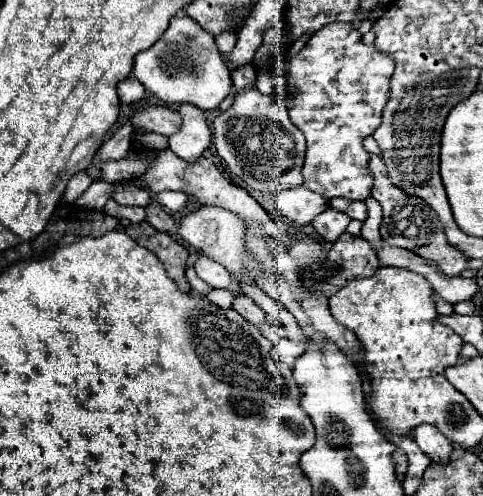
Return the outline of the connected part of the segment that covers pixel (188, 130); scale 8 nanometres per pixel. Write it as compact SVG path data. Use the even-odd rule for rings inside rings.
M181 104L179 114L183 118L183 126L179 132L169 136L169 148L185 162L195 162L203 156L203 152L211 146L211 132L205 120L203 110L195 106Z

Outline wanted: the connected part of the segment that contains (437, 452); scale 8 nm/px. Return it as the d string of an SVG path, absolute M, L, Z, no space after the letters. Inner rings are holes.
M423 424L421 428L413 430L413 438L415 438L417 446L421 448L421 452L431 458L431 462L435 462L435 464L449 462L451 452L453 452L453 444L449 440L445 440L441 434L437 434L437 430Z

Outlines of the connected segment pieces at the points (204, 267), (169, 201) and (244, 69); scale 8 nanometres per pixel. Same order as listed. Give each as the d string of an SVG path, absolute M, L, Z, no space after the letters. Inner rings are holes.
M199 256L197 264L195 264L195 272L211 288L227 288L231 284L229 272L225 272L225 268L221 268L221 264L213 264L213 260L209 260L207 256Z
M165 190L163 192L163 206L171 212L179 212L181 208L187 206L187 194L185 192L171 192L171 190Z
M245 64L239 70L233 70L231 78L233 78L235 92L241 92L241 90L245 90L247 86L251 86L255 82L255 68L251 64Z

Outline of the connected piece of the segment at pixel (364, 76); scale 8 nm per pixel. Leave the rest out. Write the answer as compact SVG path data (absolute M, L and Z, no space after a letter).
M331 22L331 24L325 24L321 30L317 30L311 40L305 44L305 48L301 52L297 52L295 56L291 58L283 58L283 70L285 70L285 78L287 78L287 96L285 96L285 106L289 108L289 114L291 114L291 120L293 124L305 134L307 138L307 156L305 156L305 164L303 164L303 178L305 178L305 186L321 196L325 196L327 200L331 198L349 198L349 200L367 200L371 196L371 186L373 186L373 174L369 172L369 158L371 154L363 148L363 138L367 136L373 136L373 132L381 126L381 114L383 114L383 108L389 100L389 80L393 76L393 70L395 70L395 60L383 52L379 52L373 44L363 44L361 42L361 32L357 30L357 26L349 24L349 22Z

